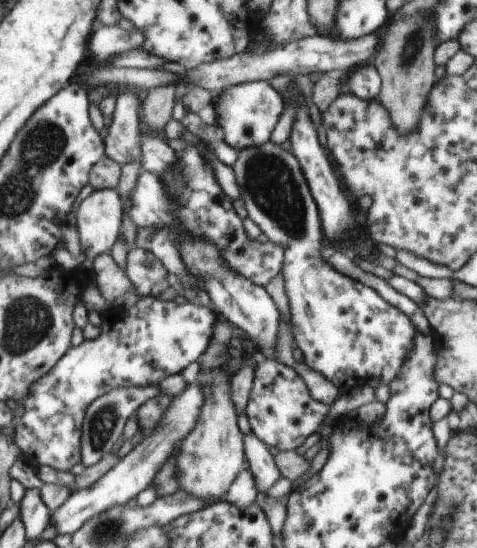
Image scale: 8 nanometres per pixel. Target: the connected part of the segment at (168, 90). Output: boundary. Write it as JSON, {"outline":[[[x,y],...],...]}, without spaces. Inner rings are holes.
{"outline":[[[176,85],[157,87],[145,94],[142,115],[146,130],[154,133],[165,131],[167,123],[173,119],[173,109],[177,107],[177,102]]]}

